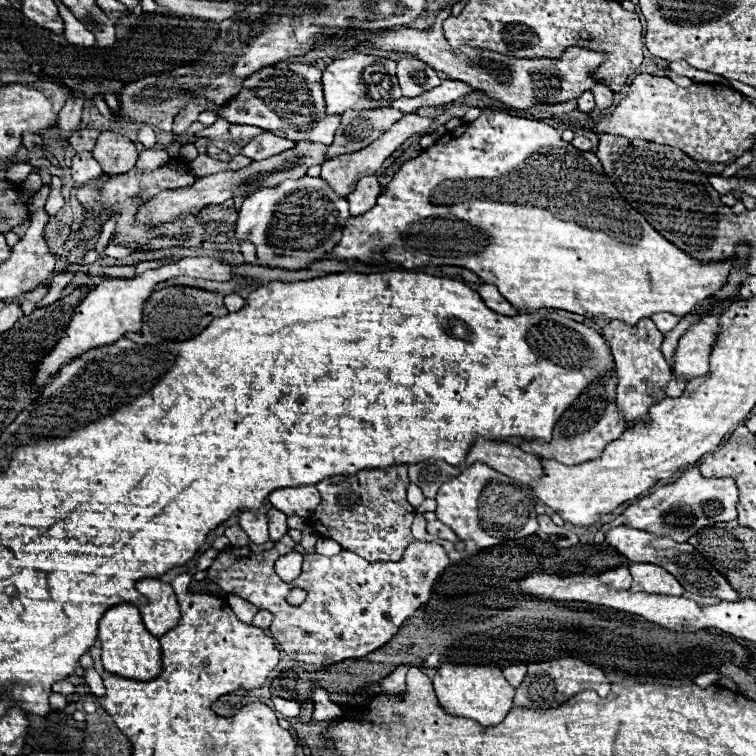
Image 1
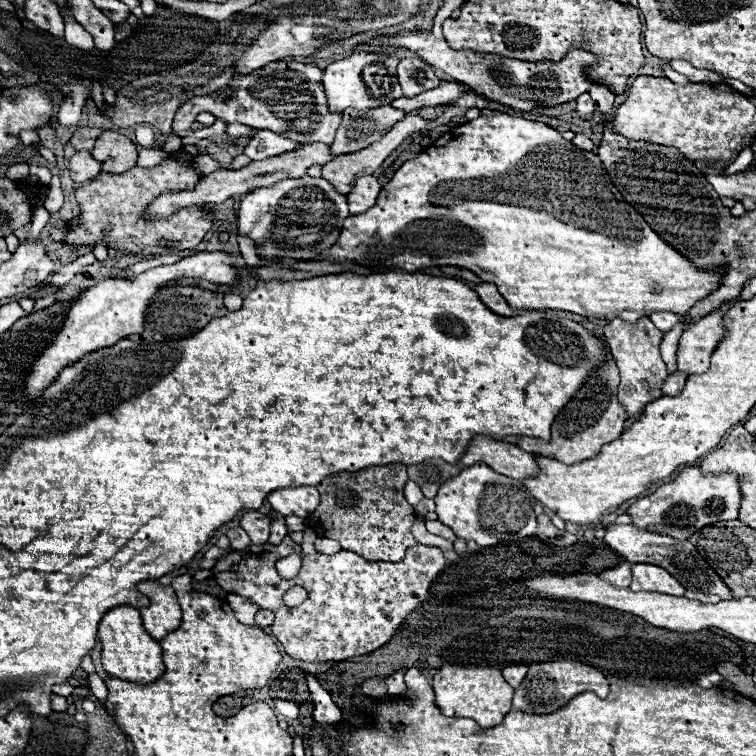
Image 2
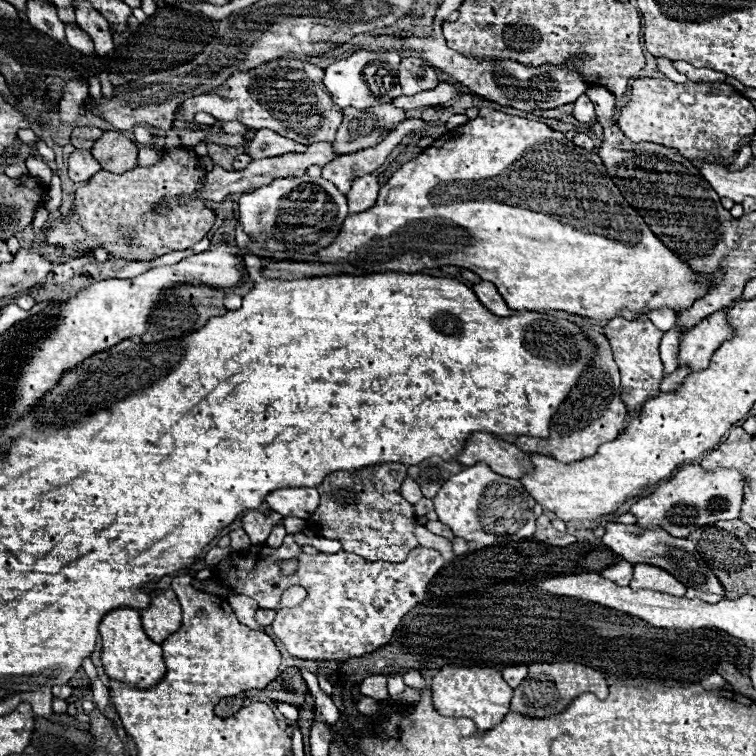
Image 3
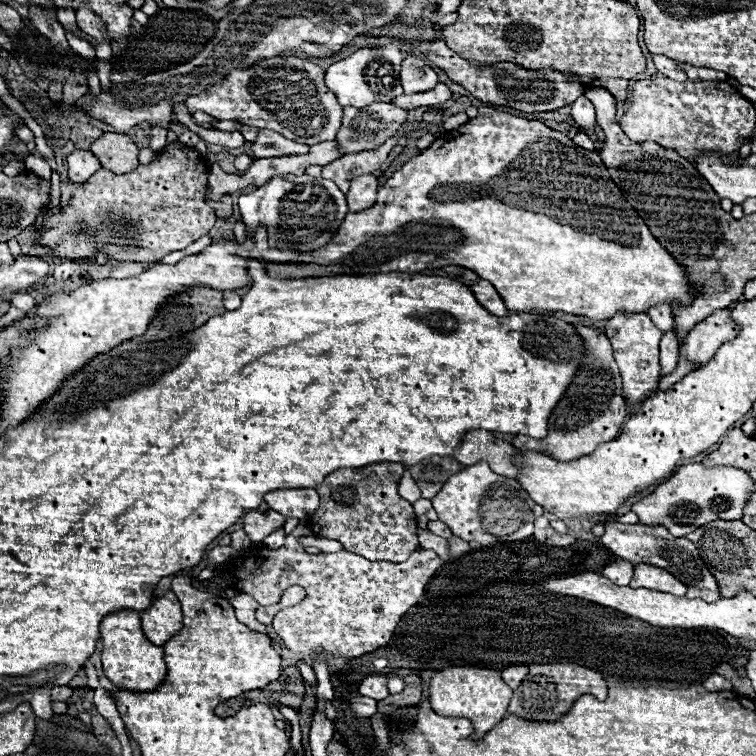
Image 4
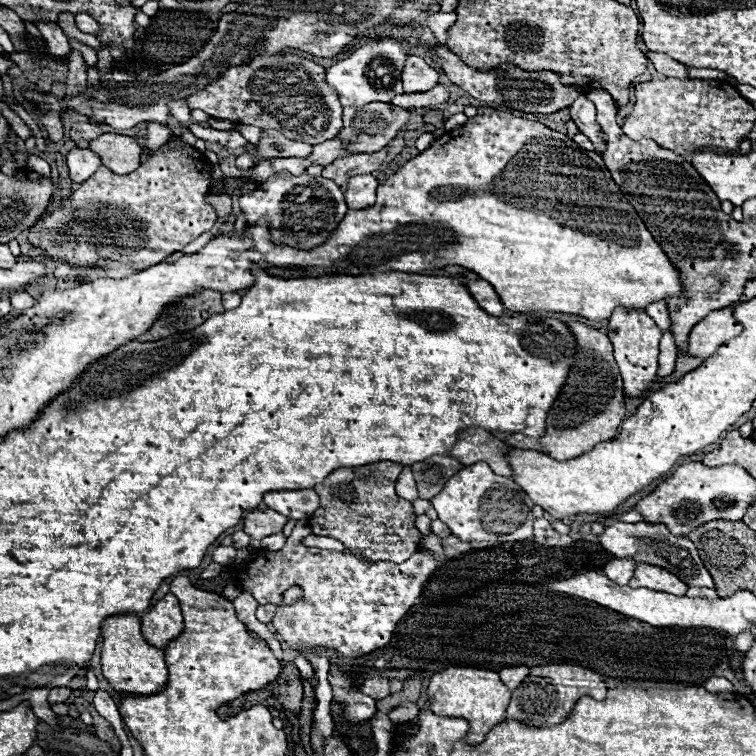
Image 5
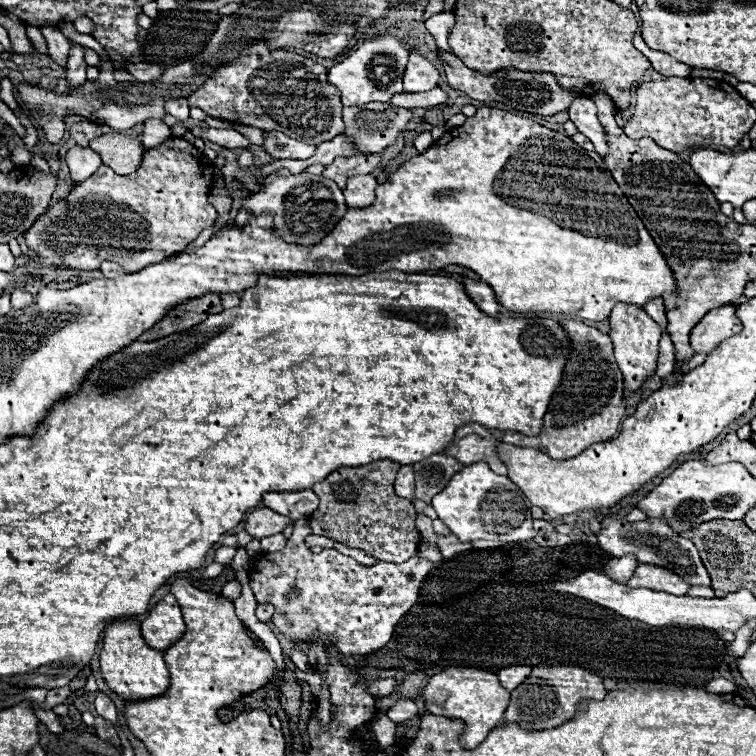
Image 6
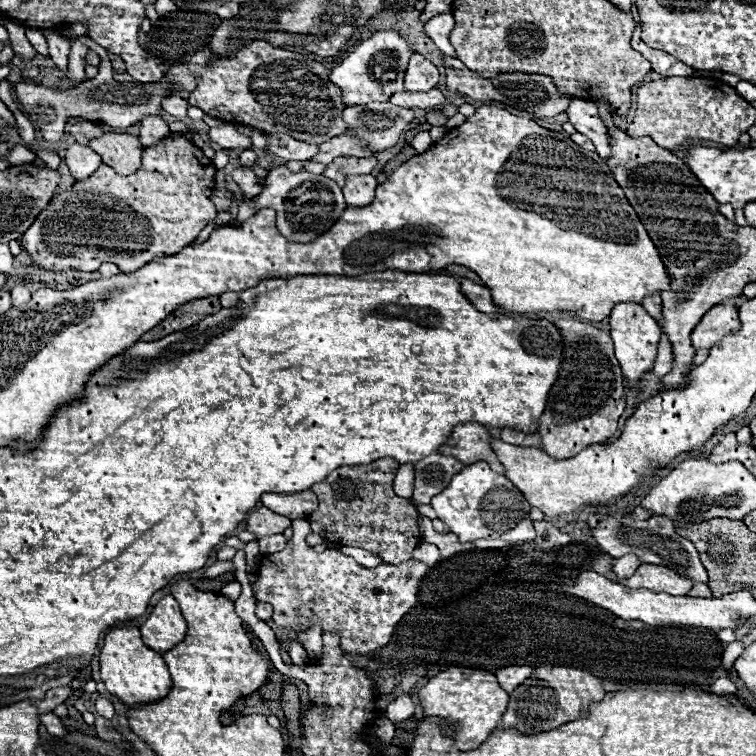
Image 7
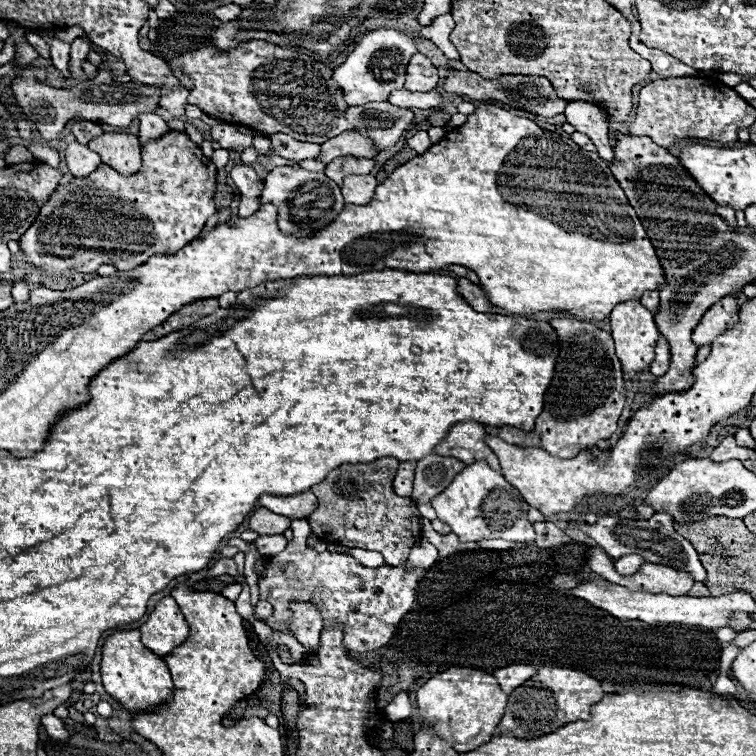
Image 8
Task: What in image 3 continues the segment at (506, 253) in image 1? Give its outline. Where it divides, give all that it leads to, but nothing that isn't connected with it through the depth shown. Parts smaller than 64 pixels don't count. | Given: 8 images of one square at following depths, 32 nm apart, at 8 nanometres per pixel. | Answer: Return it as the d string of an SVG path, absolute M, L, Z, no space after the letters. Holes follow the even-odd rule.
M480 108L478 118L468 120L466 124L448 130L442 138L438 138L430 148L426 148L418 158L406 162L398 172L392 174L392 178L380 188L378 194L378 202L364 212L358 214L348 214L342 230L338 232L338 238L334 238L334 242L322 250L318 250L312 256L292 256L286 252L268 252L266 250L266 238L264 234L260 234L258 238L250 238L248 242L248 250L254 256L260 258L270 258L270 260L298 260L298 262L342 262L346 260L356 260L362 262L364 266L372 268L374 272L420 272L424 268L440 268L440 266L462 266L468 268L472 272L476 272L482 280L492 282L498 292L502 294L502 298L506 300L510 310L562 310L568 314L578 314L578 316L586 316L586 318L594 318L594 320L610 320L614 316L624 316L624 318L634 318L638 314L648 314L654 308L672 308L672 310L686 310L694 304L694 300L702 298L702 294L706 294L708 290L708 280L706 278L698 278L690 266L686 266L686 262L678 260L670 250L666 250L666 246L662 246L662 242L652 234L652 230L646 226L646 222L642 220L642 216L626 204L618 204L616 202L616 186L610 180L602 160L598 154L588 152L580 146L576 146L572 140L568 140L562 132L548 128L542 122L536 120L526 120L526 118L518 118L518 116L510 116L492 108ZM532 206L550 206L550 214L546 212L538 212Z

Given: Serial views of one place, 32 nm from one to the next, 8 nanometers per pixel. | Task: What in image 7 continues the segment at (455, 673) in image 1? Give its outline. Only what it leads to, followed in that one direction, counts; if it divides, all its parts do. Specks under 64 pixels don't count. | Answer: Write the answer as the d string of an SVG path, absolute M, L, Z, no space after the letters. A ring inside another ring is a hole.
M448 668L446 672L432 676L428 680L428 684L418 690L418 700L420 700L420 706L422 706L424 718L436 716L436 718L442 718L446 724L454 726L452 738L456 740L456 748L462 750L462 752L468 752L468 750L474 750L480 744L484 744L490 738L490 734L498 728L498 722L502 720L502 714L504 714L506 704L508 704L508 694L498 686L496 676L490 674L490 672L474 670L474 668Z

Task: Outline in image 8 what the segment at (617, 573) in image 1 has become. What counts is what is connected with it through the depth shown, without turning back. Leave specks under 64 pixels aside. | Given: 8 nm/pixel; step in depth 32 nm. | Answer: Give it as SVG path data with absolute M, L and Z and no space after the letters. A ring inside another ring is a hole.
M626 554L626 556L622 556L622 558L618 558L618 560L614 562L618 574L622 574L622 576L636 574L642 564L644 564L644 558L638 556L638 554Z

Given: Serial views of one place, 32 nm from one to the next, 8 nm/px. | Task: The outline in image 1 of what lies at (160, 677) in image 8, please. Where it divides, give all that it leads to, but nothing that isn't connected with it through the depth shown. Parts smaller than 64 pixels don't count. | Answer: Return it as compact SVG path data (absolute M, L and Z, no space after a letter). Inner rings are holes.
M118 604L110 608L100 618L100 632L98 638L102 642L102 662L104 670L108 670L114 676L148 682L160 676L162 672L162 652L160 642L144 628L140 612L136 606L130 604Z

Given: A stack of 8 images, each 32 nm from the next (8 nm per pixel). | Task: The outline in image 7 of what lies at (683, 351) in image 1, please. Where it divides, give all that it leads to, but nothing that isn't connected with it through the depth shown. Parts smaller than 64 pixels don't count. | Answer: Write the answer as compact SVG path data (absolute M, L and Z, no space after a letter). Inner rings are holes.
M732 299L720 302L704 314L692 330L692 344L696 350L712 348L714 342L718 342L722 334L730 334L730 330L738 330L738 307Z

